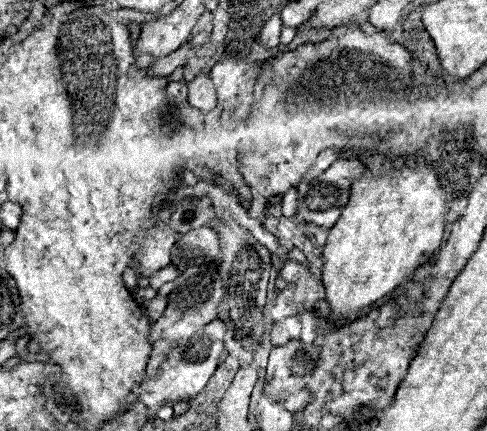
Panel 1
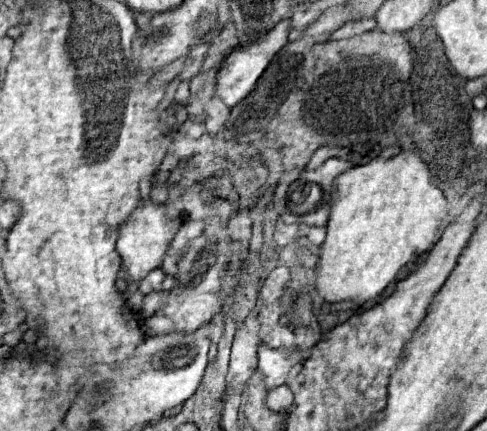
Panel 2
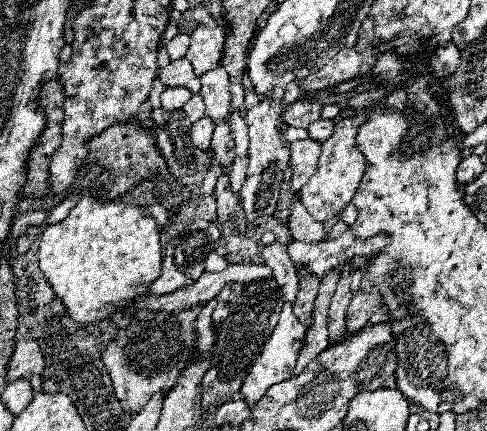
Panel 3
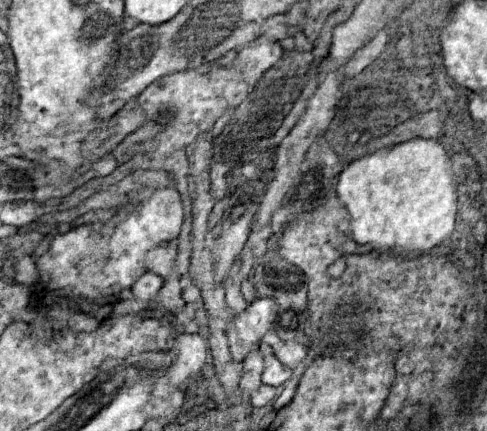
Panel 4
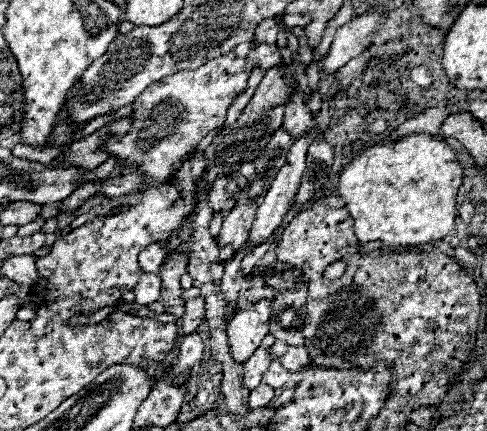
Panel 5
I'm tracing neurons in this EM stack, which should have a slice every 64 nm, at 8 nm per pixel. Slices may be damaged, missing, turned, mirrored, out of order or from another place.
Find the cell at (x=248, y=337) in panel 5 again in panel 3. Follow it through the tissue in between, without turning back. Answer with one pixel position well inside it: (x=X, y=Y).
(x=201, y=131)

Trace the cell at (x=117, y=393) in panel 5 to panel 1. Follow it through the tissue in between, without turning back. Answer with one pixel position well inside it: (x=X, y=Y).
(x=189, y=367)

